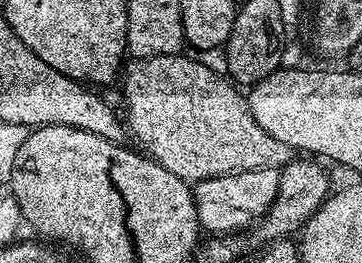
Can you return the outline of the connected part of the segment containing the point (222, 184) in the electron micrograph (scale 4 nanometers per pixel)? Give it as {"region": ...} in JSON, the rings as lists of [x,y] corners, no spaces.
{"region":[[[270,168],[212,176],[210,179],[195,182],[192,190],[196,217],[201,228],[205,232],[214,232],[214,235],[226,235],[248,225],[253,226],[268,212],[279,185],[279,170]]]}

